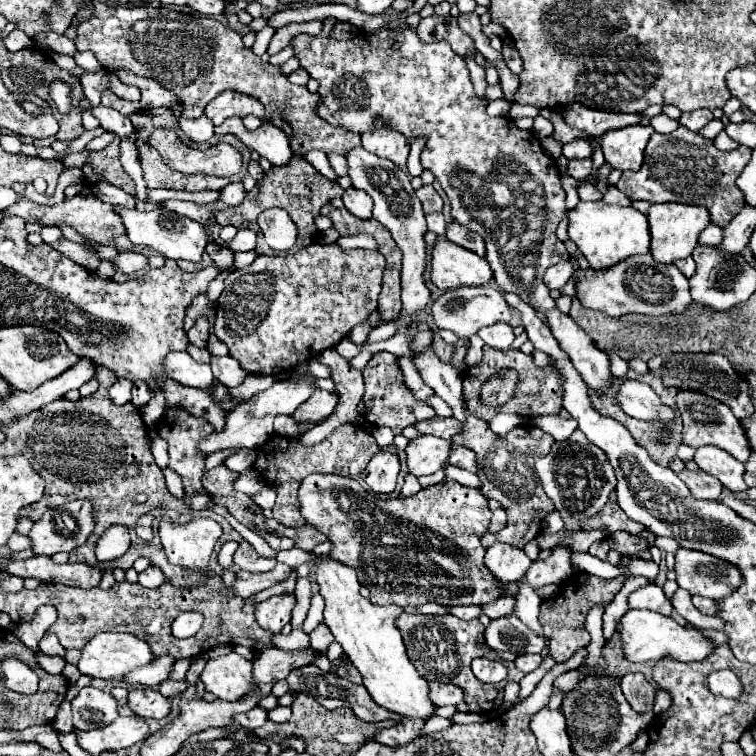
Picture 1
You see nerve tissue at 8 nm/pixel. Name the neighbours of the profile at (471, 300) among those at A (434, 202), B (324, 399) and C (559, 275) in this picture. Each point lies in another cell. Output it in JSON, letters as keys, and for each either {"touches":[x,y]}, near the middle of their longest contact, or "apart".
{"A":"apart","B":"apart","C":"apart"}

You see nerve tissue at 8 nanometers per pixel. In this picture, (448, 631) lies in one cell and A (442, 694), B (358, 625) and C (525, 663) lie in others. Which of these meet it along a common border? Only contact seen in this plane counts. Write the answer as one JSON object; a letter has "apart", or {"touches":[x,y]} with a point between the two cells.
{"A":{"touches":[451,682]},"B":{"touches":[406,649]},"C":{"touches":[518,668]}}

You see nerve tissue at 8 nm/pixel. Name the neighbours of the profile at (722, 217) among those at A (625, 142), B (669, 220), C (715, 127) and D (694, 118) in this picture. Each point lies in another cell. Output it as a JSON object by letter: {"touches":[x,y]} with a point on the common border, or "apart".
{"A":{"touches":[643,155]},"B":{"touches":[688,204]},"C":{"touches":[704,136]},"D":{"touches":[688,128]}}

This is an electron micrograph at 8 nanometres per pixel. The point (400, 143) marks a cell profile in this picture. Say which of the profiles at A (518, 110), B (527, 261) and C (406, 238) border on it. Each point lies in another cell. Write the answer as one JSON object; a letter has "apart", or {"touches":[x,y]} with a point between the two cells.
{"A":"apart","B":{"touches":[387,125]},"C":{"touches":[380,156]}}

